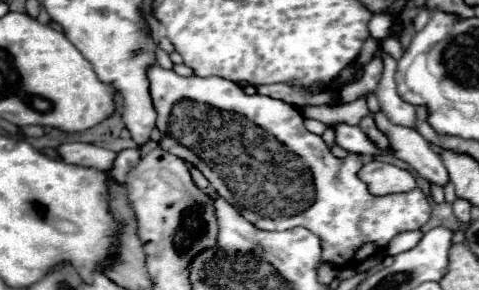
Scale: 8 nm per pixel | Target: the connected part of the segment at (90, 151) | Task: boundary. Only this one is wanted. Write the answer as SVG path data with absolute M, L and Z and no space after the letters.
M63 143L57 149L57 155L65 163L75 163L75 165L85 165L85 167L97 167L97 169L109 169L115 153L109 149L101 149L89 143Z

